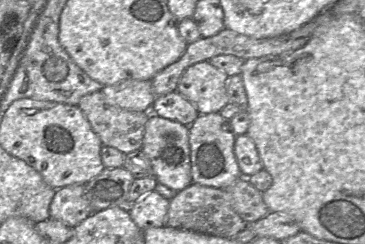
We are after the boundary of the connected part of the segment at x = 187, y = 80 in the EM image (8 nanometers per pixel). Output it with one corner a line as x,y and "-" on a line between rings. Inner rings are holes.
208,61
188,67
179,79
177,92
190,101
199,114
220,112
228,103
228,75

